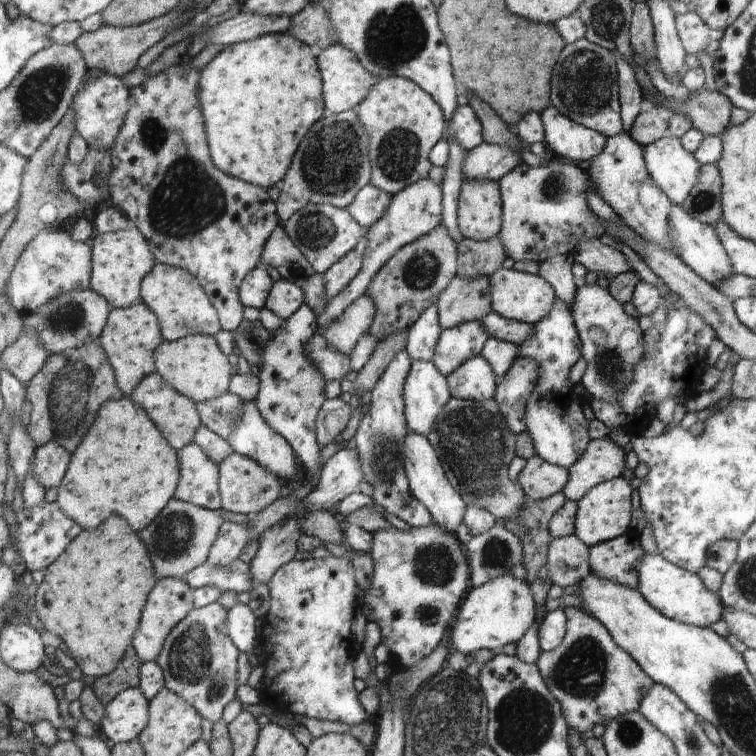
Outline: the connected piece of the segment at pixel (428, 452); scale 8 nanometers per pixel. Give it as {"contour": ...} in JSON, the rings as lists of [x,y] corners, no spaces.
{"contour":[[[408,429],[408,436],[404,438],[404,467],[414,495],[429,511],[438,526],[443,526],[452,534],[456,526],[462,522],[464,516],[464,500],[462,495],[453,487],[447,478],[446,471],[440,466],[439,455],[431,445],[427,436],[420,436]]]}

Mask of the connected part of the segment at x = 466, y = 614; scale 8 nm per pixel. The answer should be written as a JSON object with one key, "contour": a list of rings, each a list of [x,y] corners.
{"contour":[[[510,573],[470,590],[452,625],[450,650],[470,655],[484,648],[497,652],[506,644],[517,643],[534,622],[533,594],[525,580],[515,578]]]}

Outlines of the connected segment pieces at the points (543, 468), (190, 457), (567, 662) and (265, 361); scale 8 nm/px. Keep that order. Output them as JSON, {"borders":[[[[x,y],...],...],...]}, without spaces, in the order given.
{"borders":[[[[534,455],[529,458],[517,477],[525,496],[535,501],[544,500],[557,492],[563,492],[570,480],[570,472]]],[[[195,442],[178,450],[178,460],[180,482],[176,498],[200,508],[221,509],[218,464]]],[[[585,607],[562,610],[567,615],[567,636],[554,650],[542,651],[536,666],[548,690],[562,703],[570,730],[589,735],[596,724],[605,725],[620,714],[638,712],[655,682]]],[[[306,303],[292,317],[284,320],[283,326],[272,334],[262,352],[261,370],[258,373],[260,390],[254,398],[263,420],[267,420],[272,430],[291,443],[308,475],[321,472],[318,462],[321,448],[316,444],[316,422],[318,410],[324,402],[324,378],[323,372],[304,352],[304,346],[315,336],[316,328],[316,316]]]]}

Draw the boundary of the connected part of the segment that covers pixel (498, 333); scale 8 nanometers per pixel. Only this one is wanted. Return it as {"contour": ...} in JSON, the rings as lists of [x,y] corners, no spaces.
{"contour":[[[494,311],[480,320],[489,336],[516,345],[528,340],[528,336],[532,334],[532,328],[534,328],[534,325],[504,318],[504,315],[496,314]]]}

